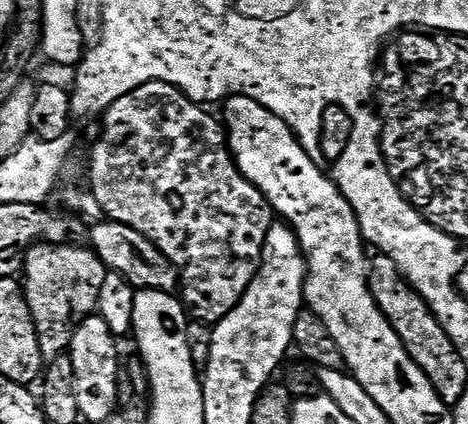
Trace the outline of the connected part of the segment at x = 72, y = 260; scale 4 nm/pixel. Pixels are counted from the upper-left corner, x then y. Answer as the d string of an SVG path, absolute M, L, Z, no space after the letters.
M36 243L28 250L27 260L23 263L21 282L23 292L29 301L29 313L33 313L33 325L37 329L37 341L41 345L44 360L50 361L61 357L70 348L73 333L90 315L96 314L101 285L105 285L108 275L107 266L90 246L75 247L71 243Z

